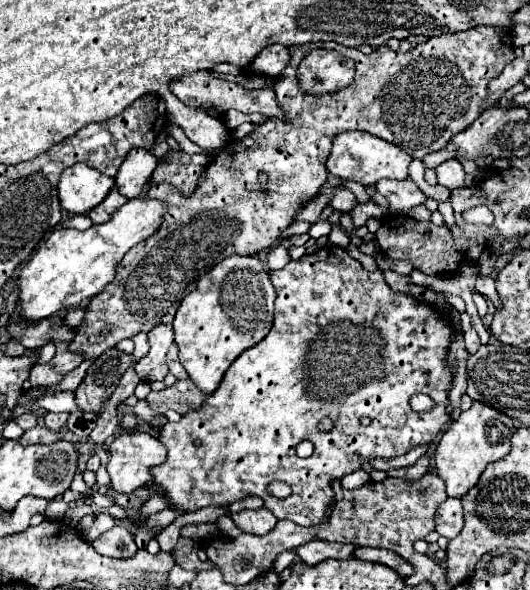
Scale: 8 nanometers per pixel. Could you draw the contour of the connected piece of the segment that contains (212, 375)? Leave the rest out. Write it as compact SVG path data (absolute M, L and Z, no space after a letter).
M229 256L181 300L173 320L179 360L203 394L213 394L233 360L261 342L273 326L275 288L257 256Z

